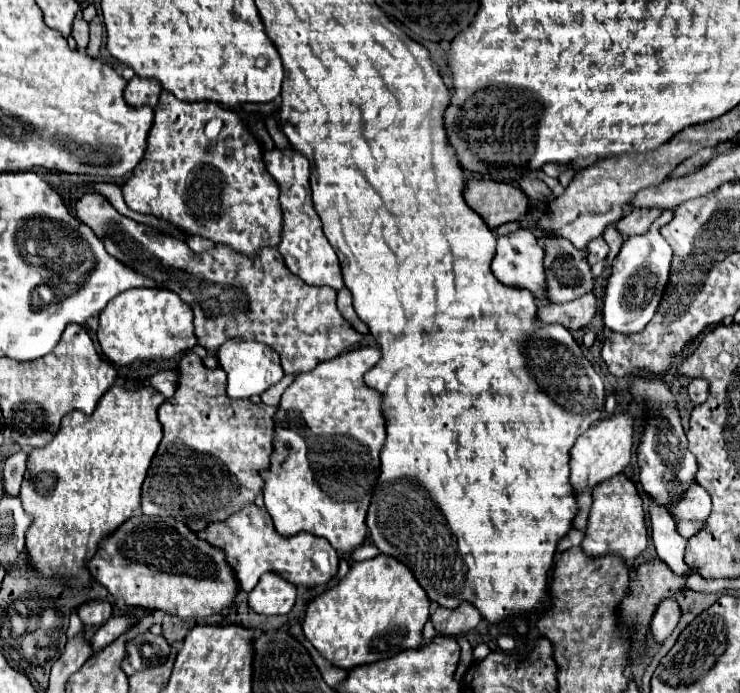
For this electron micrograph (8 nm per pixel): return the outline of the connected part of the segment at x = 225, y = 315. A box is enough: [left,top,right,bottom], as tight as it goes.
[75,193,361,373]

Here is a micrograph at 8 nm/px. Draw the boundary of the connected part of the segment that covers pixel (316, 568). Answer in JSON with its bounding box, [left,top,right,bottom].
[197,505,339,593]

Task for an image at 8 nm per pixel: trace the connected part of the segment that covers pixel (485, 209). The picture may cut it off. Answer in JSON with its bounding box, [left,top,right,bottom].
[463,181,529,231]

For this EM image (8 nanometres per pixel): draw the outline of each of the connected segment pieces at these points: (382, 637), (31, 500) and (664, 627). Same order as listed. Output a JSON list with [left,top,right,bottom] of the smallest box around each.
[[303,555,429,671],[19,387,165,591],[651,599,681,645]]

